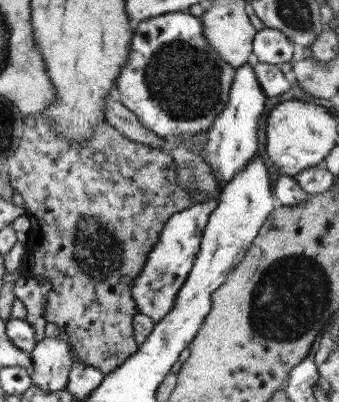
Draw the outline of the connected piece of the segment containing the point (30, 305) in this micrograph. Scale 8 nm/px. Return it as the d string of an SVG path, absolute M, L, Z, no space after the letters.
M20 278L24 284L19 284L17 288L24 288L23 293L17 293L25 307L26 315L24 320L34 329L34 343L38 343L44 337L44 294L40 290L40 284L32 278Z

